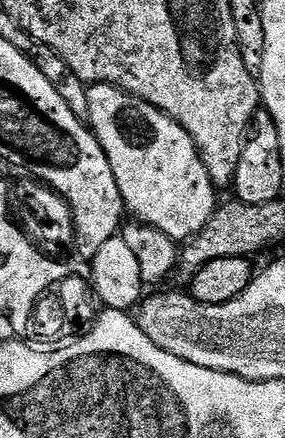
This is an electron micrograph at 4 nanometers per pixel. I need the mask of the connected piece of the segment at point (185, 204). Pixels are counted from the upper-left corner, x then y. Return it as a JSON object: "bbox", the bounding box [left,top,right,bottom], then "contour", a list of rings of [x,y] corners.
{"bbox":[86,83,218,241],"contour":[[[93,83],[88,87],[86,119],[92,134],[100,142],[110,161],[110,169],[118,181],[127,214],[133,220],[139,221],[143,226],[158,229],[177,241],[187,241],[204,228],[206,221],[210,221],[217,209],[218,191],[206,173],[194,141],[188,136],[186,129],[182,129],[182,125],[178,125],[170,116],[163,115],[158,108],[150,106],[146,101],[137,99],[120,87],[111,87],[105,83]]]}

